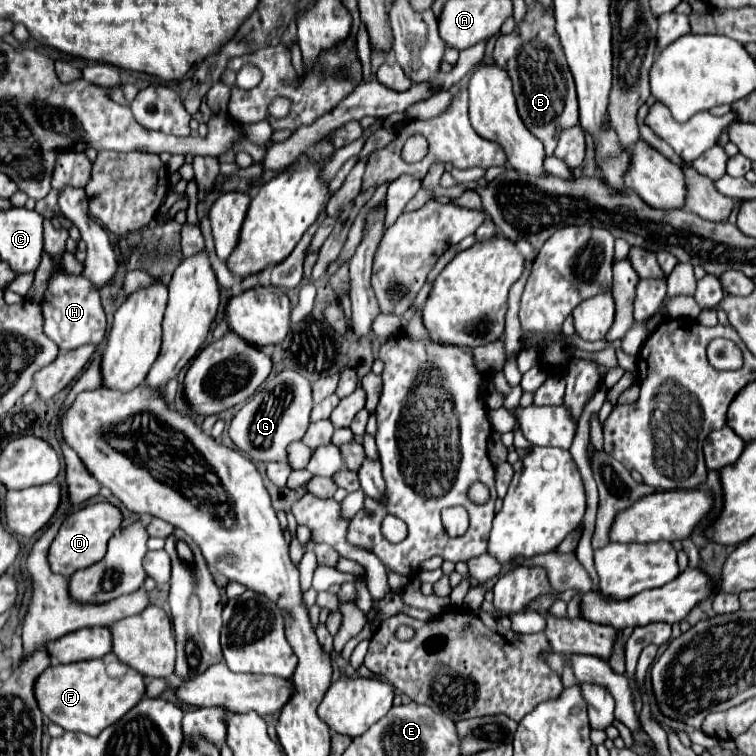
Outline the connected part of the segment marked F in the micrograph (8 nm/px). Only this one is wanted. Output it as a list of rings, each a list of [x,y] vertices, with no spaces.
[[[115,653],[93,661],[51,665],[35,683],[39,709],[65,731],[79,731],[93,737],[99,735],[105,727],[119,721],[145,697],[145,677],[135,669],[127,669],[123,677],[109,677],[105,669],[111,661],[117,661]]]

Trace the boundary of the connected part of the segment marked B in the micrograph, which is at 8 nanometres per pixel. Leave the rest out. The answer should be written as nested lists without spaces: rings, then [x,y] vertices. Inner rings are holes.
[[[537,3],[535,9],[527,13],[523,23],[519,23],[511,35],[499,35],[495,45],[495,63],[505,67],[513,81],[517,109],[525,127],[539,141],[543,141],[545,153],[551,155],[557,147],[561,131],[579,125],[575,83],[555,31],[553,9],[545,11]]]

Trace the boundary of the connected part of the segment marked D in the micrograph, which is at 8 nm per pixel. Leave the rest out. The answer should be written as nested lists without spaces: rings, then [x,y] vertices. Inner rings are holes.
[[[107,501],[89,503],[89,505],[81,507],[77,513],[69,515],[63,521],[63,525],[61,525],[55,541],[51,543],[51,549],[49,549],[51,569],[55,573],[59,573],[59,575],[71,577],[75,571],[85,569],[87,565],[93,565],[95,561],[99,561],[105,555],[107,541],[121,527],[121,521],[123,521],[123,513],[115,505],[111,505]]]

